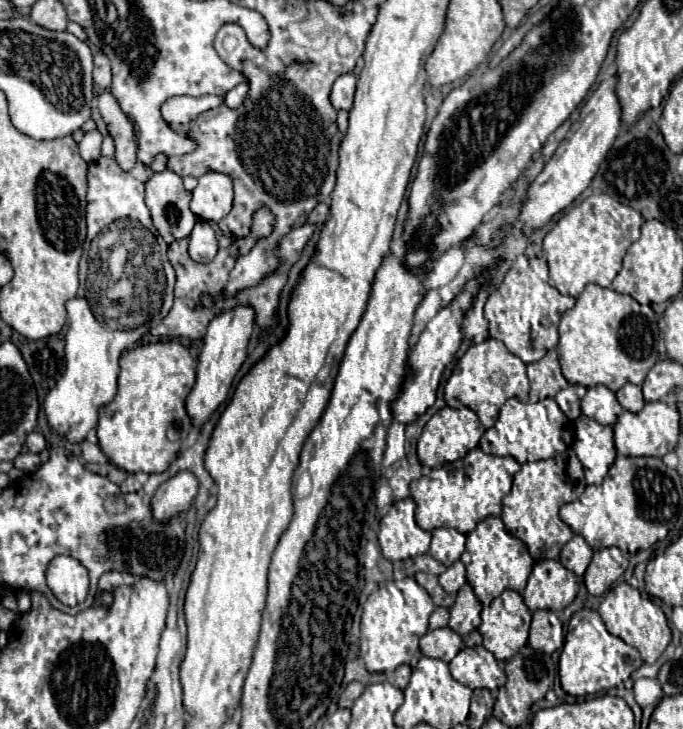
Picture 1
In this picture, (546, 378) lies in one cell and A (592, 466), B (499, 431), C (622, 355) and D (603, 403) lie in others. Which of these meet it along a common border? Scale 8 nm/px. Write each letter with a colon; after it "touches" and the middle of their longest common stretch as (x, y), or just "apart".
A: apart
B: touches (540, 399)
C: touches (561, 367)
D: apart

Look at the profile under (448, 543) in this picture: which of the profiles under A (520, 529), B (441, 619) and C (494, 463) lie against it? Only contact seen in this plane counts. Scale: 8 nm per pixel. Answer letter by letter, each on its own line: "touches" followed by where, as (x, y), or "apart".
A: apart
B: apart
C: touches (449, 527)

